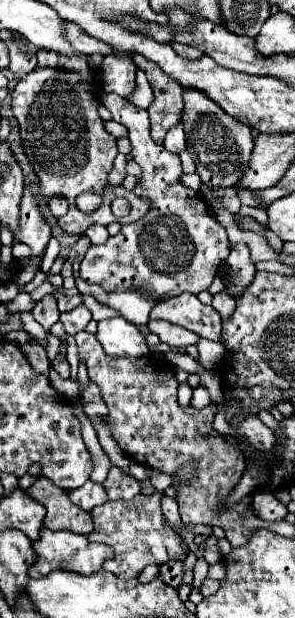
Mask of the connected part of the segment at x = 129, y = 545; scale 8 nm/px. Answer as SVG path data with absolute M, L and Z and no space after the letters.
M154 491L152 495L136 495L130 501L106 501L102 507L94 507L92 519L94 519L94 531L88 535L90 541L106 543L114 549L114 559L104 563L106 571L112 571L114 575L122 579L132 579L140 575L140 571L146 565L162 565L176 559L186 559L188 549L184 547L184 541L178 533L174 533L168 523L164 521L160 501L164 493Z

